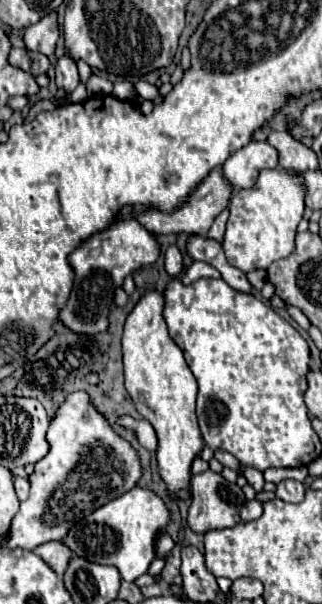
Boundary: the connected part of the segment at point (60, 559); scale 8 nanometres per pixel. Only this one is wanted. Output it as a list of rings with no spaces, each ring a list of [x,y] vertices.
[[[51,541],[51,543],[43,543],[39,547],[33,549],[33,553],[37,553],[43,561],[47,561],[51,565],[51,569],[61,577],[67,569],[67,563],[71,559],[71,549],[63,547],[61,541]]]

